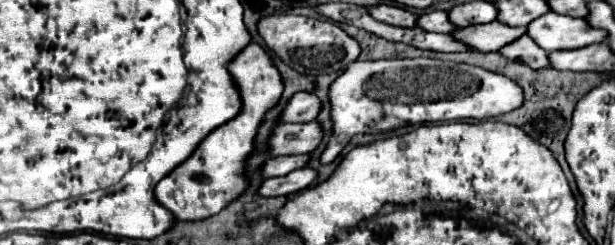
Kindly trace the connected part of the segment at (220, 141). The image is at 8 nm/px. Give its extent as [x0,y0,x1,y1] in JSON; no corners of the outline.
[154,42,282,220]

